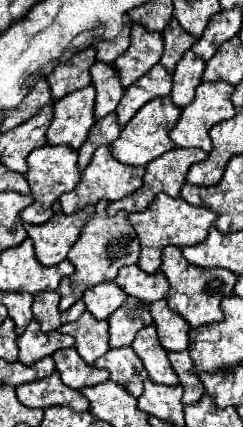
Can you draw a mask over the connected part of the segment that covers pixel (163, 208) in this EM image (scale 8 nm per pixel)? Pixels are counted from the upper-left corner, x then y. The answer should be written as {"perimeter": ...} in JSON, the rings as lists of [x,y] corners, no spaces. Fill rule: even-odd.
{"perimeter":[[[158,193],[154,199],[154,205],[150,205],[146,211],[142,213],[130,213],[128,221],[132,223],[134,231],[138,233],[140,239],[140,247],[142,247],[142,255],[138,261],[138,267],[142,271],[154,273],[160,269],[160,261],[162,261],[162,249],[168,245],[176,245],[176,247],[192,247],[198,245],[200,241],[206,239],[210,227],[216,221],[216,213],[206,209],[206,207],[192,207],[188,205],[182,197],[168,197],[164,193]]]}

